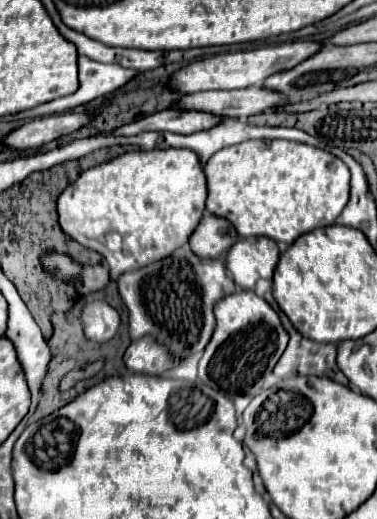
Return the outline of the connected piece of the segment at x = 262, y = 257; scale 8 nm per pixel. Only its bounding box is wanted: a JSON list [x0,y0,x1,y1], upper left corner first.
[224,239,278,289]

